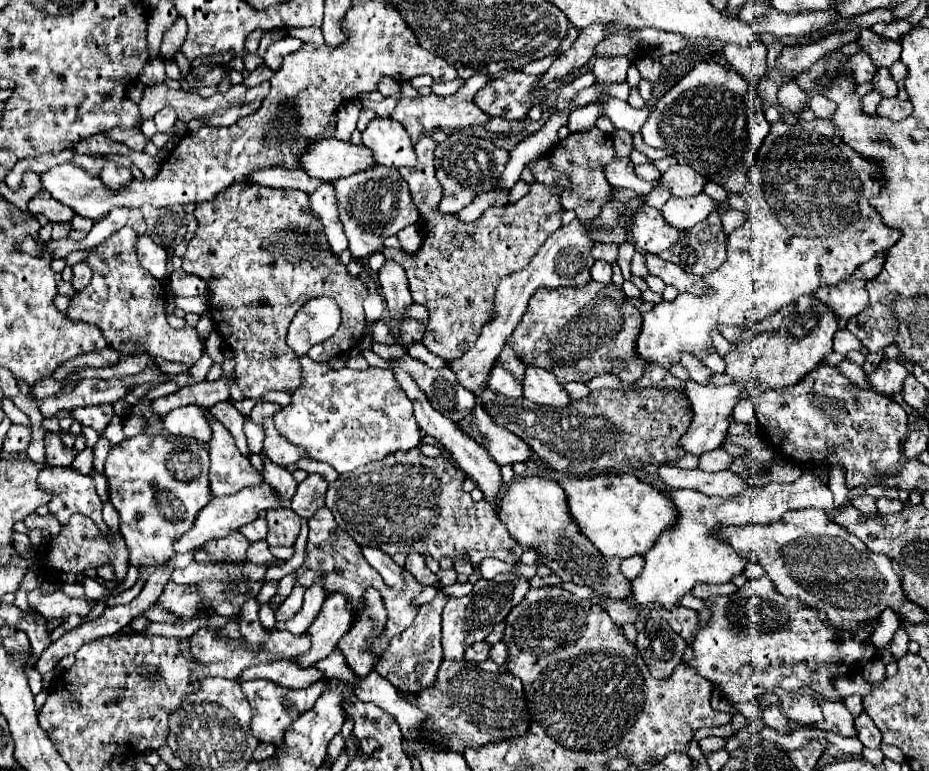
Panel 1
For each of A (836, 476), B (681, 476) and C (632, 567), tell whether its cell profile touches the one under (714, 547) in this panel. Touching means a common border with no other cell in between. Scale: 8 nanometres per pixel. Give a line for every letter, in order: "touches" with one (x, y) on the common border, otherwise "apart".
A: touches (832, 495)
B: touches (711, 495)
C: touches (642, 568)

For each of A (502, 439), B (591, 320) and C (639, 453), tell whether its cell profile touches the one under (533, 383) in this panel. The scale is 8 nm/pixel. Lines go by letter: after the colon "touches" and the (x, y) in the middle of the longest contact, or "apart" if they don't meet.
A: apart
B: touches (545, 369)
C: touches (544, 404)

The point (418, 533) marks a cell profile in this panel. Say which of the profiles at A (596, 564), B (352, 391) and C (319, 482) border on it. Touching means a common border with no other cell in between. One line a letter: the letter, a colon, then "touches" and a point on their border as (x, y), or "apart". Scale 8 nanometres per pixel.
A: touches (508, 532)
B: touches (378, 460)
C: touches (325, 494)

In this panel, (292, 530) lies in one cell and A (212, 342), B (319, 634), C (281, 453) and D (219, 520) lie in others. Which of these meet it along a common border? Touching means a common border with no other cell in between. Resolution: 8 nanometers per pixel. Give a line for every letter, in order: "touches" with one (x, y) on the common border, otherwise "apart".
A: apart
B: apart
C: apart
D: touches (274, 508)

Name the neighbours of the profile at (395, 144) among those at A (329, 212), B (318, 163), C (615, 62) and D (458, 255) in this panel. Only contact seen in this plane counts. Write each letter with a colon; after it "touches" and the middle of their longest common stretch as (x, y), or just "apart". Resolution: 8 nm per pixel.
A: apart
B: touches (370, 151)
C: apart
D: touches (415, 158)

